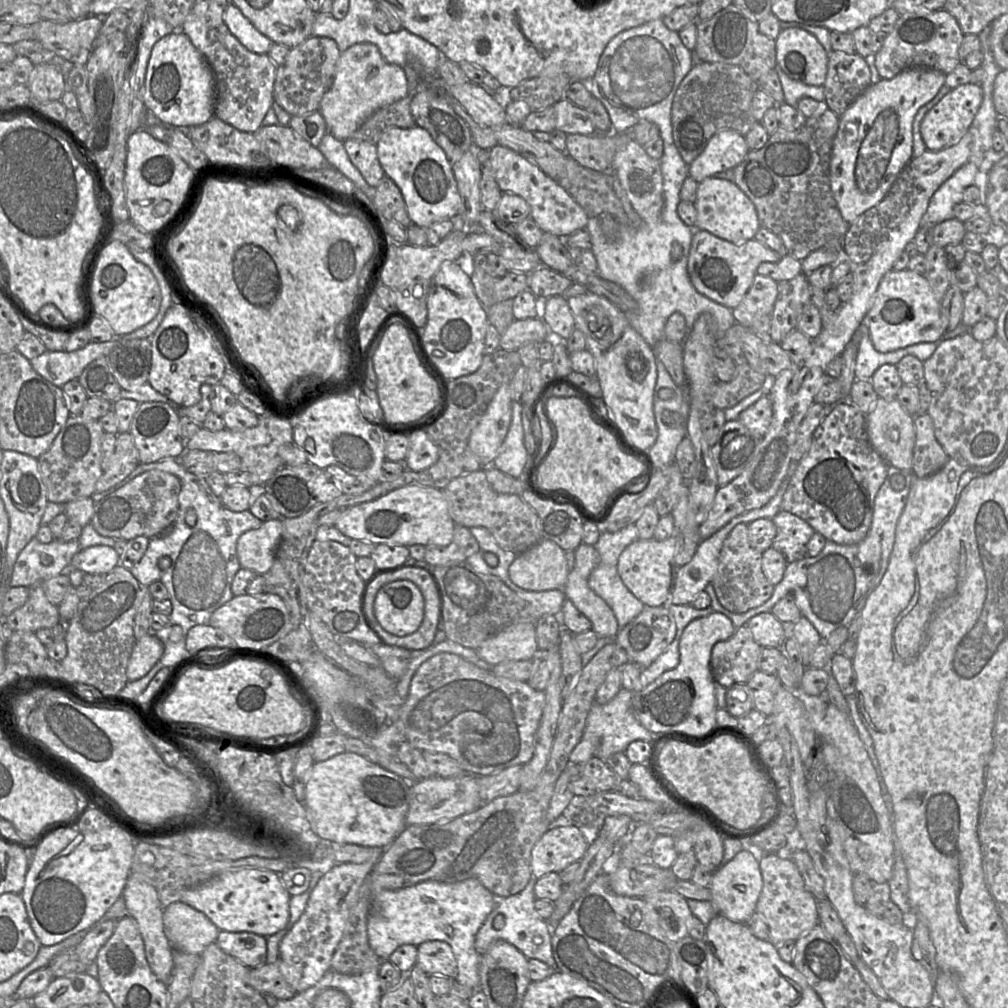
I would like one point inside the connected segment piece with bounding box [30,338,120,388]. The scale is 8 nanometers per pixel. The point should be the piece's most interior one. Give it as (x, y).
(58, 367)

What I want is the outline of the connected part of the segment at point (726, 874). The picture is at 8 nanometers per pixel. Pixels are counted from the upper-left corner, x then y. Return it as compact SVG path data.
M744 848L731 860L722 863L713 871L709 889L711 901L719 914L730 921L745 924L756 912L756 905L763 887L763 878L760 871L760 856L765 852L754 848Z

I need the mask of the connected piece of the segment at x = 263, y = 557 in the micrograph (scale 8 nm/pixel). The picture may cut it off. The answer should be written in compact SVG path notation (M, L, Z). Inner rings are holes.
M282 520L264 521L262 525L243 533L237 541L237 557L241 568L264 575L273 565L275 554L282 538Z

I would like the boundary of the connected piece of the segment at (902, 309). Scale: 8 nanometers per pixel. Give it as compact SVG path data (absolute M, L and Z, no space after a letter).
M908 269L891 270L883 276L866 316L873 346L881 353L923 342L939 342L945 333L940 303L928 280Z

